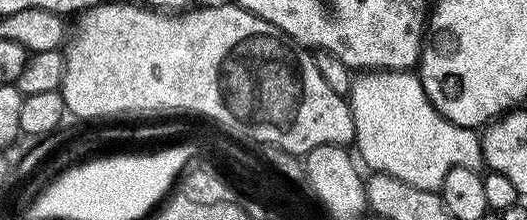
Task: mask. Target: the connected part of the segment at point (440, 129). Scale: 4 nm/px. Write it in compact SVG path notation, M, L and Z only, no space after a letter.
M365 71L360 74L361 77L353 85L353 90L349 93L349 109L353 112L353 129L357 132L357 137L361 141L369 141L369 165L373 168L374 174L386 173L395 179L399 179L403 183L407 183L411 187L419 187L423 191L438 192L443 187L443 183L447 179L447 175L456 169L475 169L480 170L485 164L483 159L483 151L481 150L480 136L474 130L464 129L463 127L455 127L455 123L451 123L447 119L443 119L443 115L439 115L439 111L431 103L431 99L427 99L427 91L423 91L423 83L420 76L416 72L408 73L389 73L386 71Z

